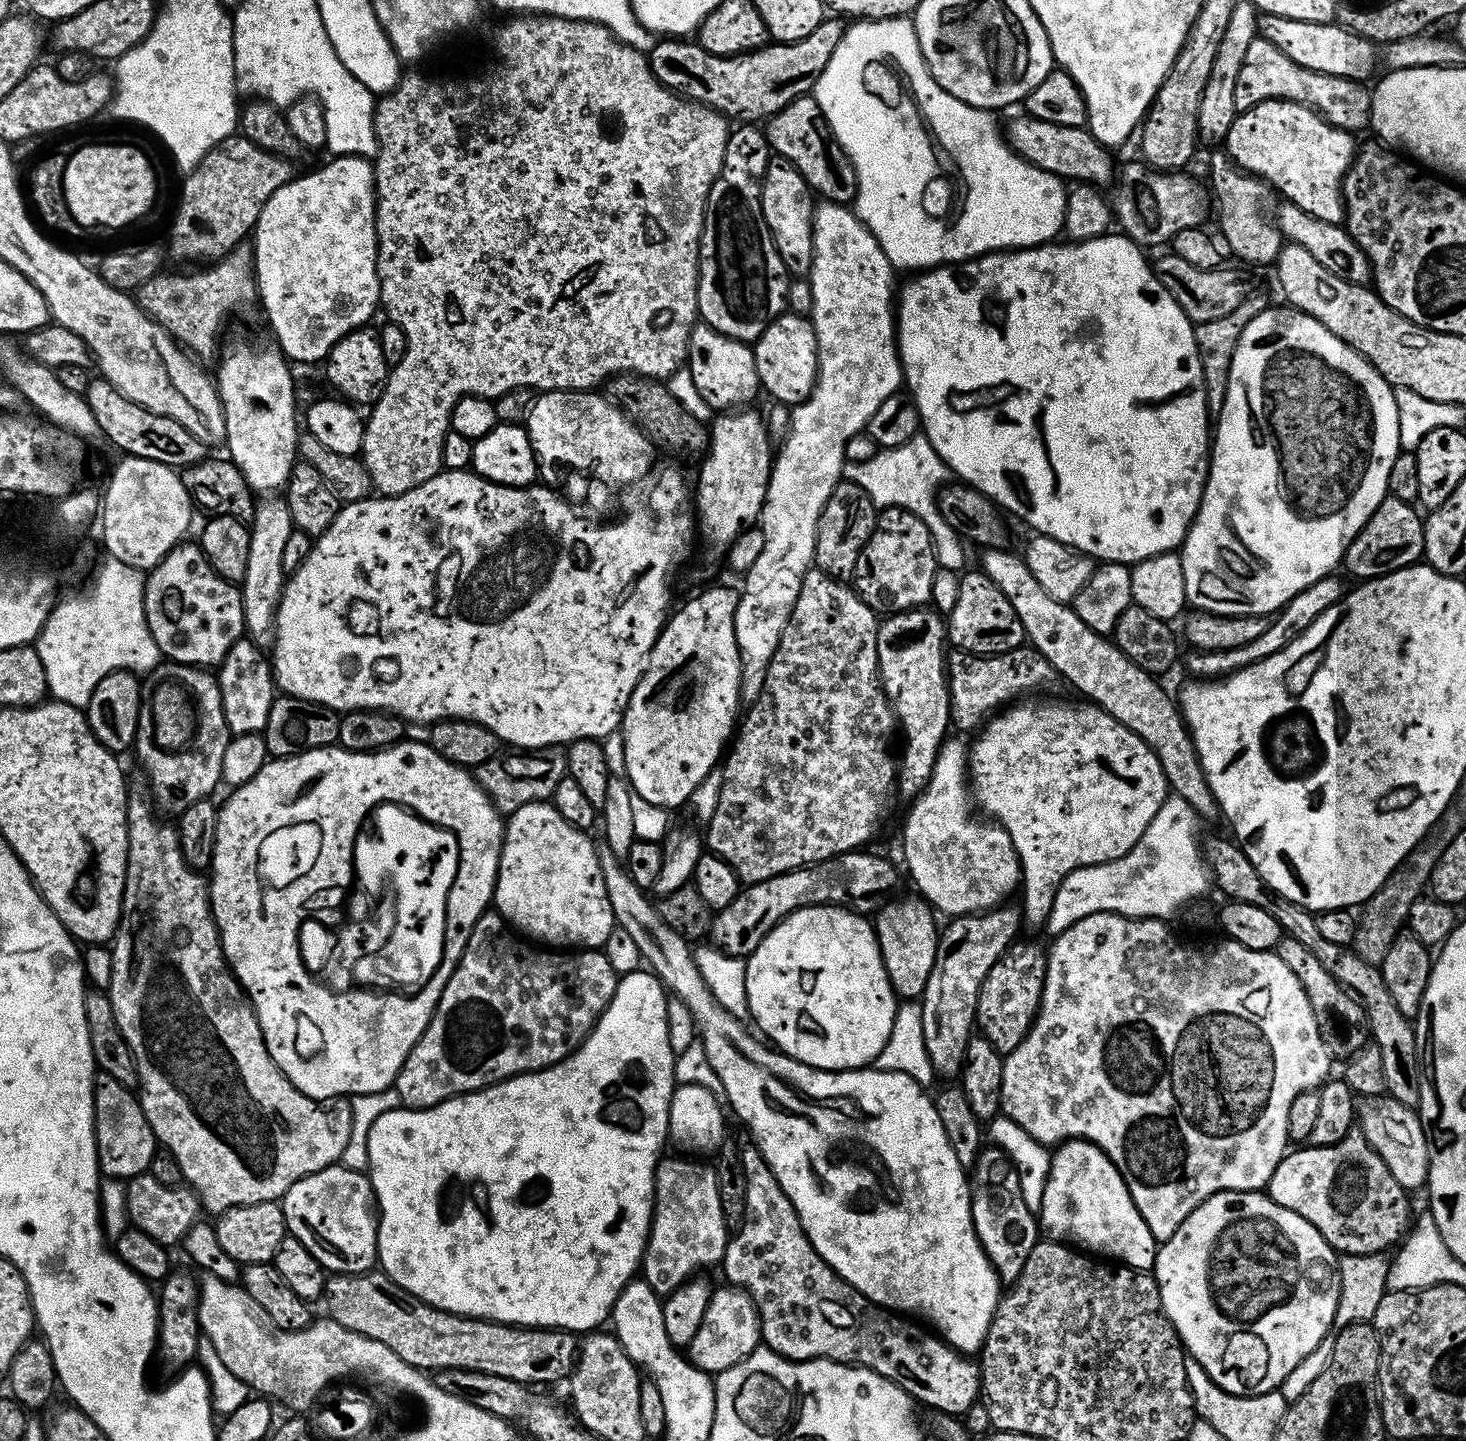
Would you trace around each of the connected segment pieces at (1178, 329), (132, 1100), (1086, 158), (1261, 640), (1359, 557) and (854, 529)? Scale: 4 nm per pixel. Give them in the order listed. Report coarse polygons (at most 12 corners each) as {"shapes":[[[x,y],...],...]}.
{"shapes":[[[1123,234],[899,289],[949,473],[1093,561],[1176,552],[1196,329]],[[97,1071],[96,1160],[125,1182],[158,1141],[137,1093]],[[1021,114],[1009,148],[1072,182],[1113,181],[1113,153],[1087,127]],[[1324,576],[1292,597],[1259,638],[1234,650],[1189,651],[1196,678],[1223,678],[1270,654],[1339,602]],[[1393,496],[1342,561],[1357,581],[1417,563],[1424,521]],[[852,480],[818,518],[815,567],[851,581],[877,505]]]}

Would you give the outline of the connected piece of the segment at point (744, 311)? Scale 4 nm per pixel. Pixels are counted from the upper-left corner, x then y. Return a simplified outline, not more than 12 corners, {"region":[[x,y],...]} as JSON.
{"region":[[728,133],[700,239],[699,319],[755,342],[789,307],[762,218],[767,135]]}

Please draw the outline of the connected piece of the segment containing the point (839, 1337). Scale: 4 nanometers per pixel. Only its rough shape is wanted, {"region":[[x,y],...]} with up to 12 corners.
{"region":[[745,1163],[722,1269],[788,1360],[868,1368],[937,1413],[979,1363],[870,1302],[814,1250],[786,1189]]}

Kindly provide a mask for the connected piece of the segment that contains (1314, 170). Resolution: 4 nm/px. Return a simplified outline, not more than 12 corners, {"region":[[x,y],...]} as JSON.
{"region":[[1293,100],[1234,118],[1226,151],[1340,224],[1353,133]]}

